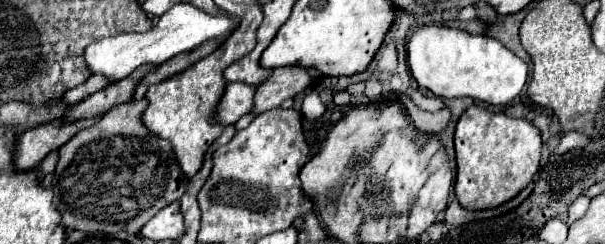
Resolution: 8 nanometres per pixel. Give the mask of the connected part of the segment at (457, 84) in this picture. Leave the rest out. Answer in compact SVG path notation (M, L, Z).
M423 25L419 29L413 29L409 41L407 41L407 57L409 57L409 69L419 87L429 89L437 97L455 99L455 97L473 97L491 105L507 105L511 103L521 89L527 83L529 67L523 59L519 59L515 53L505 49L497 39L489 35L471 35L467 31L447 27L447 25Z

